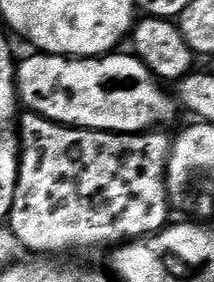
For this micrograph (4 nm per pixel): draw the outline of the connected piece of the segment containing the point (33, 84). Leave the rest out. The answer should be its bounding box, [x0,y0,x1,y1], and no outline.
[16,52,182,134]

